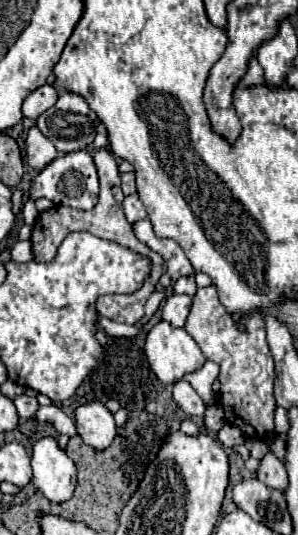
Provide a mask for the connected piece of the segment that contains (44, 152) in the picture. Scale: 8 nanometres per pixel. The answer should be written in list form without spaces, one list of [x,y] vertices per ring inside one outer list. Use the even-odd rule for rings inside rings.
[[[33,126],[29,130],[25,144],[27,144],[27,150],[25,150],[27,152],[27,164],[35,170],[43,170],[49,162],[53,162],[59,156],[55,144],[47,136],[43,136],[37,126]]]

